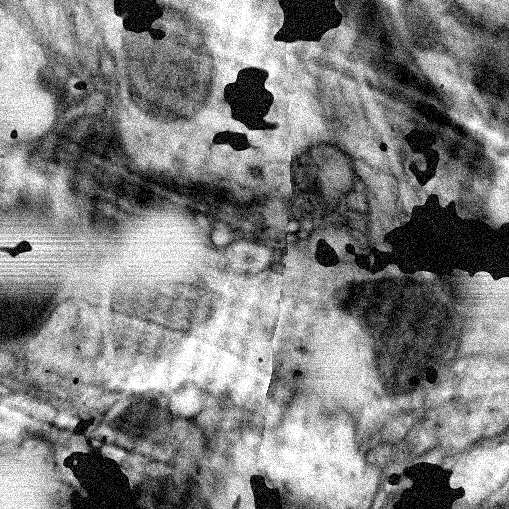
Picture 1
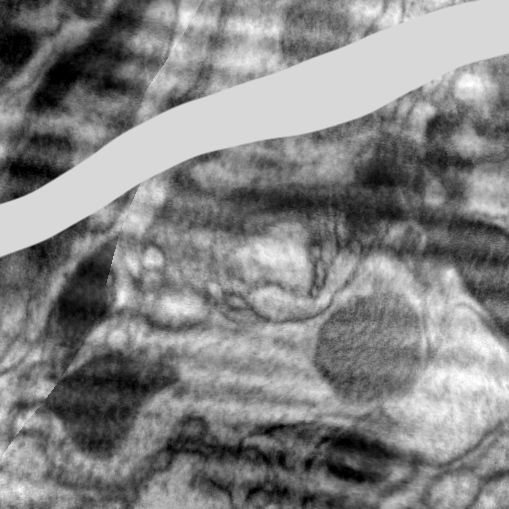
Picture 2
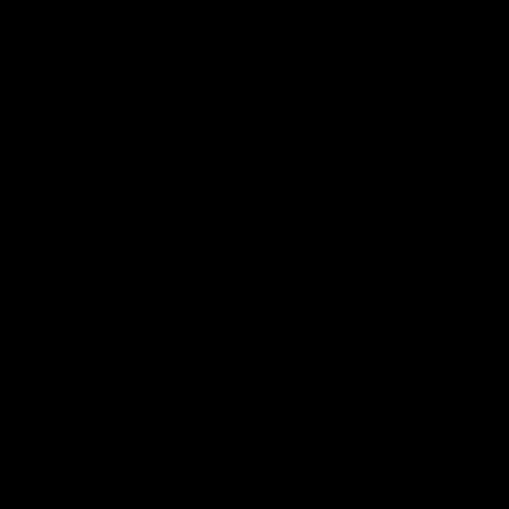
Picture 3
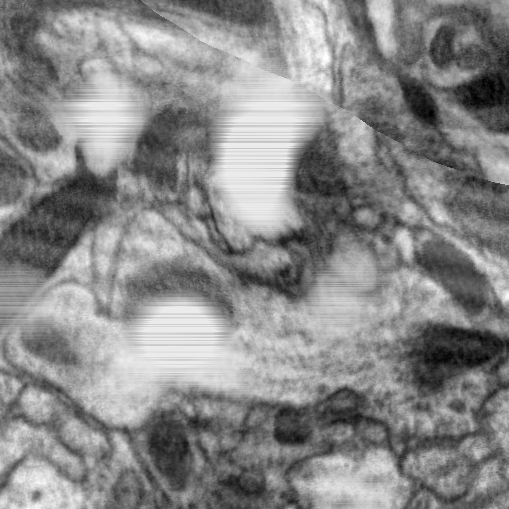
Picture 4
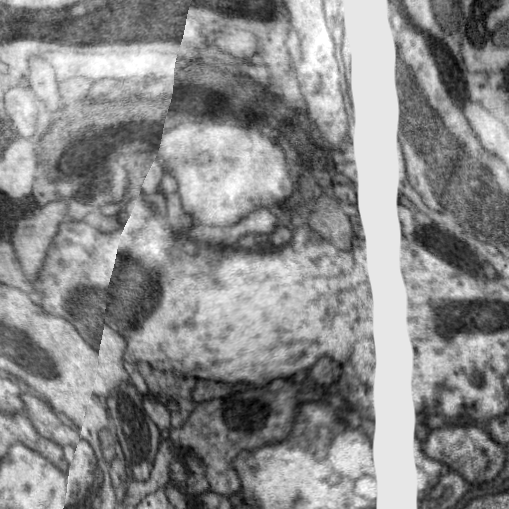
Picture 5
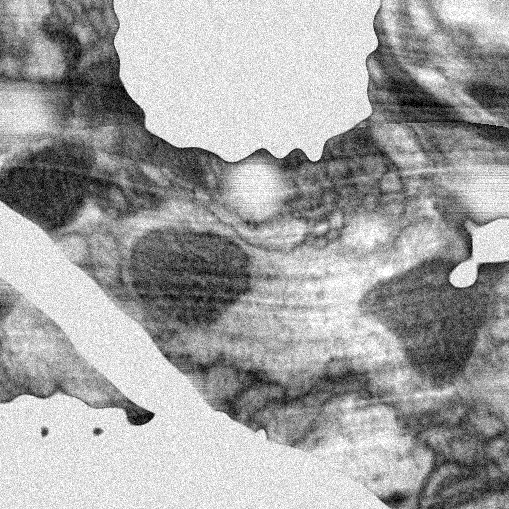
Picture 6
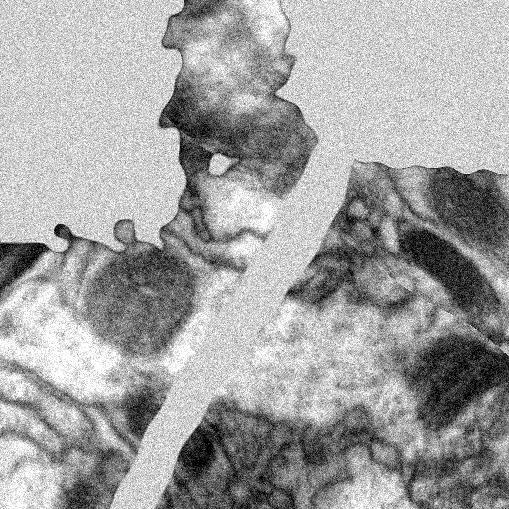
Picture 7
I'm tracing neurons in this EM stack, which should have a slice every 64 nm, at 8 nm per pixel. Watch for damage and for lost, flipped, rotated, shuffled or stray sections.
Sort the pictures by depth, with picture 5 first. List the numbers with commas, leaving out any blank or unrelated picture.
5, 4, 7, 2, 6, 1

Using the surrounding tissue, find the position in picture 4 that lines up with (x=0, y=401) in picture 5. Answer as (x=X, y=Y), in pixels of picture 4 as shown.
(x=28, y=407)

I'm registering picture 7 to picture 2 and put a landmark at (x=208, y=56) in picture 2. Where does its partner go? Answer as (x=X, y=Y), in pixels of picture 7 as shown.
(x=261, y=45)

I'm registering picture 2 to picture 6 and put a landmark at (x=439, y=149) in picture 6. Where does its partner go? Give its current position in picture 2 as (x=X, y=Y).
(x=108, y=134)

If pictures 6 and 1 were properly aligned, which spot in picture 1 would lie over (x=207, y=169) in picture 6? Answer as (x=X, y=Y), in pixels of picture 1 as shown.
(x=162, y=196)

